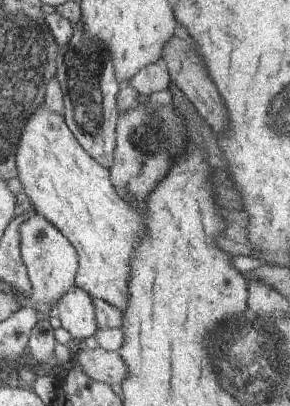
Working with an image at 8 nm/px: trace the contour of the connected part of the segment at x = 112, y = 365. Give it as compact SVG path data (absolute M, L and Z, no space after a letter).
M102 347L77 350L78 366L88 378L106 384L122 384L127 368L120 353L104 350Z

